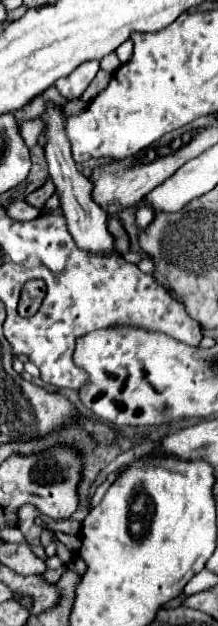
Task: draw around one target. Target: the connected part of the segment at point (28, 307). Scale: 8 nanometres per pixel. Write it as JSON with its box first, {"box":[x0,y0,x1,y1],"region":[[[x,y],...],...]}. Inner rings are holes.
{"box":[18,280,46,316],"region":[[[30,280],[24,284],[22,288],[22,296],[20,296],[20,304],[18,304],[18,312],[22,316],[34,316],[44,300],[46,294],[46,284],[44,280]]]}

